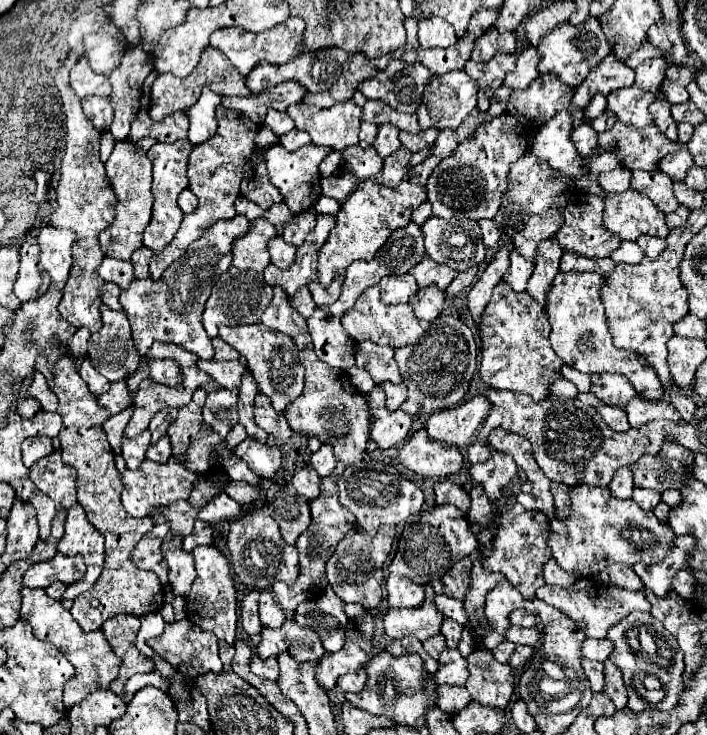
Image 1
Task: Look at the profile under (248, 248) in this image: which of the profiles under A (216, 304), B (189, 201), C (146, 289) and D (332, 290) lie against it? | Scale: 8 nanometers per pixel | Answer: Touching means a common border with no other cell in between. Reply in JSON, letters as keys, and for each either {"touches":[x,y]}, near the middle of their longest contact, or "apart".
{"A":{"touches":[246,269]},"B":"apart","C":{"touches":[236,239]},"D":"apart"}

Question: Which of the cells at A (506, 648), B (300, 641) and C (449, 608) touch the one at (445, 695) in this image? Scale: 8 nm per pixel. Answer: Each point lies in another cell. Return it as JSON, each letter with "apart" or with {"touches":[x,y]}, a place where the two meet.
{"A":"apart","B":"apart","C":"apart"}

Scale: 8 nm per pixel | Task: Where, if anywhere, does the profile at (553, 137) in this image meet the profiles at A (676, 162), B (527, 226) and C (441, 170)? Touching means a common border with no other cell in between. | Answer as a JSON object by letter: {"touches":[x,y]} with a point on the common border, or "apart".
{"A":"apart","B":{"touches":[550,165]},"C":{"touches":[529,142]}}

